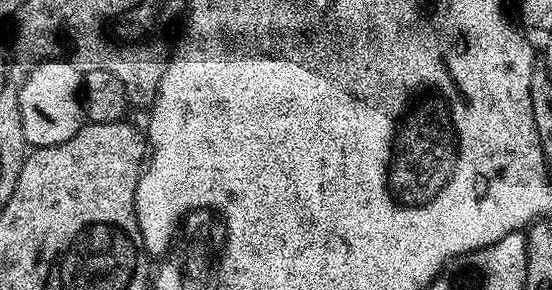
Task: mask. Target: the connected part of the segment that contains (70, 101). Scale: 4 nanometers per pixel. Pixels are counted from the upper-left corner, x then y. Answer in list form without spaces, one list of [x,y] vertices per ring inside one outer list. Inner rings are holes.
[[[45,59],[35,64],[36,68],[24,79],[24,84],[19,84],[18,109],[22,113],[22,133],[26,133],[29,148],[49,147],[62,145],[62,141],[70,141],[74,133],[82,126],[85,118],[82,106],[82,75],[74,65],[64,59]]]

